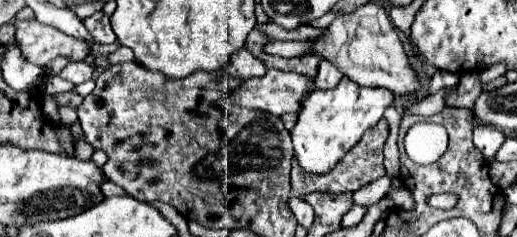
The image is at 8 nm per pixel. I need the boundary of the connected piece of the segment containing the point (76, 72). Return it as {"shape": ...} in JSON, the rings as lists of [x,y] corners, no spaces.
{"shape":[[[71,62],[67,64],[59,76],[65,76],[65,80],[73,82],[73,84],[81,84],[93,78],[93,66],[87,62]]]}

